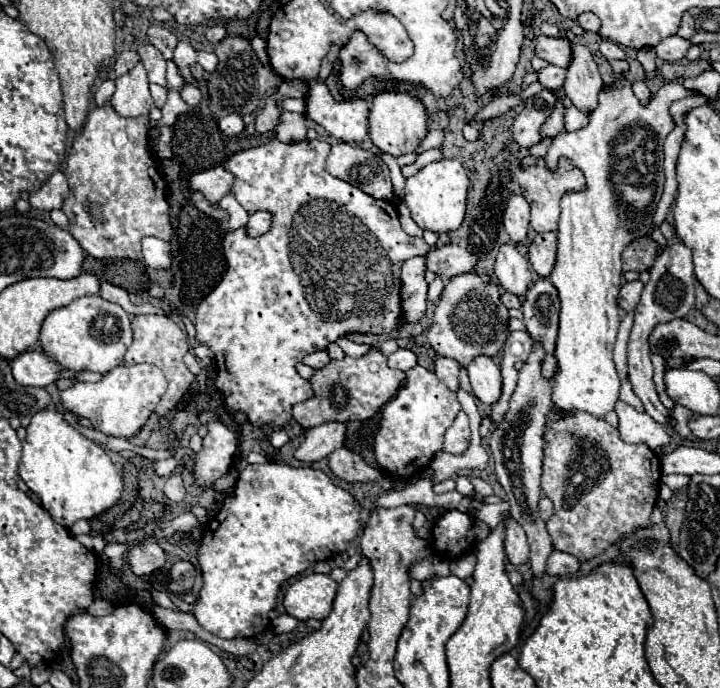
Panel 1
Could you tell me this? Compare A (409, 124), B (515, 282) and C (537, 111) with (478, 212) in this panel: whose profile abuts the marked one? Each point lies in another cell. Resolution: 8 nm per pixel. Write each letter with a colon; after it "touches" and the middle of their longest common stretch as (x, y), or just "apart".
A: apart
B: touches (496, 257)
C: touches (512, 132)

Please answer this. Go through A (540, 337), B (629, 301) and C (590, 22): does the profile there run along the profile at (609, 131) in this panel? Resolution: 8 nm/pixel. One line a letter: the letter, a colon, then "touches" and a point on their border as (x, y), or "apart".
A: touches (557, 327)
B: touches (617, 297)
C: apart

